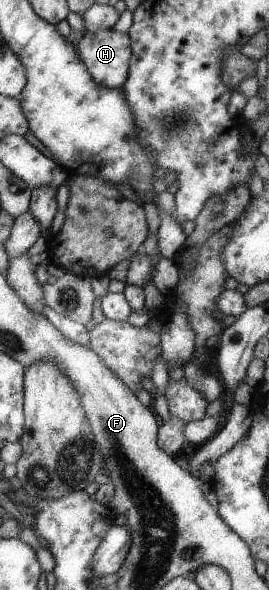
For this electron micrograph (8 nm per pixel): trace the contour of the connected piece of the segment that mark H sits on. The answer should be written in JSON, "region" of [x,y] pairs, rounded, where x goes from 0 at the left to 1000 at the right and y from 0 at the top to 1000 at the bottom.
{"region":[[[416,47],[357,54],[309,54],[275,75],[275,85],[320,112],[342,136],[394,149],[446,149],[476,127],[483,66],[468,54],[424,54]]]}

